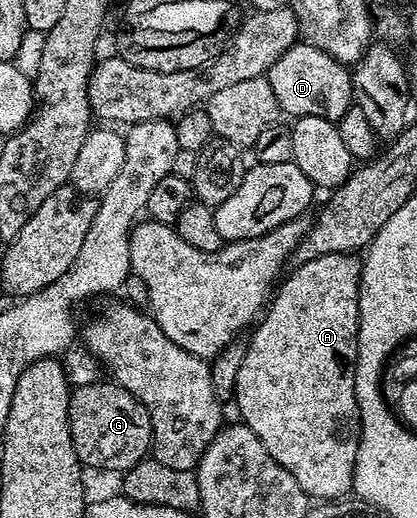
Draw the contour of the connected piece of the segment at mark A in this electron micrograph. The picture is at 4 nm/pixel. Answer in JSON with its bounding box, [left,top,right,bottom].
[234,254,362,500]

